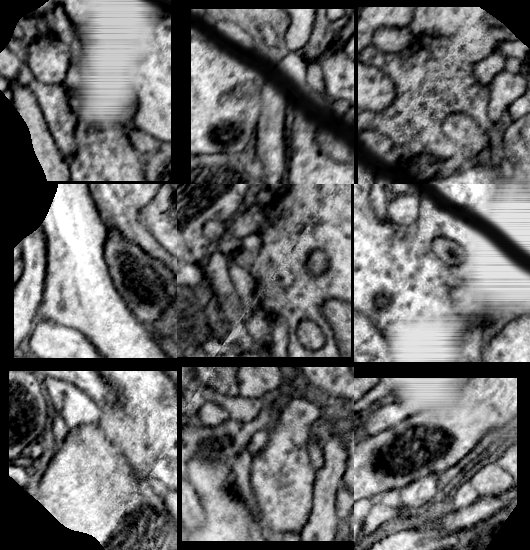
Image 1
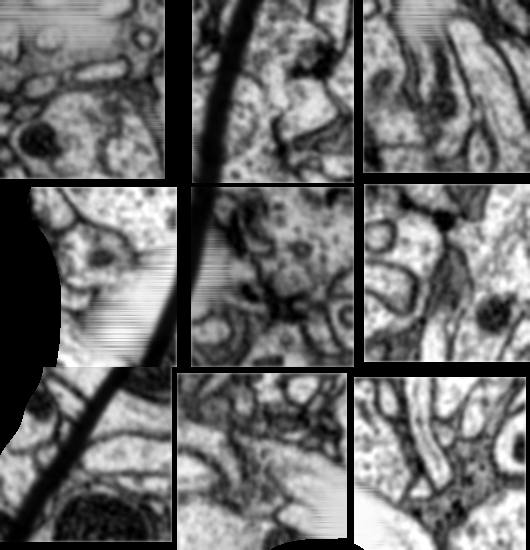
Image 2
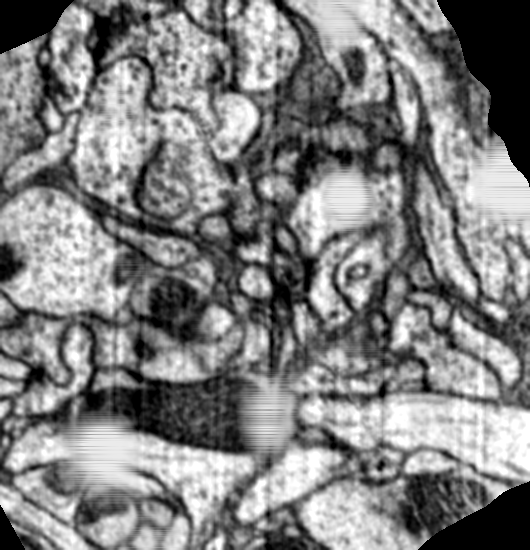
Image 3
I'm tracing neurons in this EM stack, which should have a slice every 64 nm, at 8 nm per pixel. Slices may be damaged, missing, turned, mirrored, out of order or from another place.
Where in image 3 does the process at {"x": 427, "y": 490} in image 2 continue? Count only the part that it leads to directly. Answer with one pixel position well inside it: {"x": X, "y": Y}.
{"x": 506, "y": 362}

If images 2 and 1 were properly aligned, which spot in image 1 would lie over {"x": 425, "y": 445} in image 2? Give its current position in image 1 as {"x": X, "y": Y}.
{"x": 322, "y": 494}

